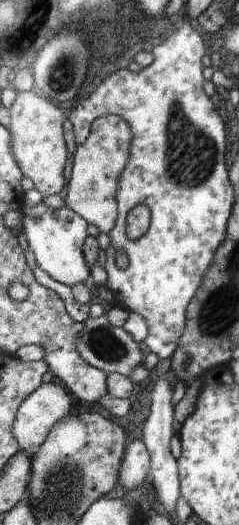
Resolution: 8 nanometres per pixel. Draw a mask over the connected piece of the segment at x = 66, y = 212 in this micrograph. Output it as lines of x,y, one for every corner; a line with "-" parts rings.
41,202
32,208
18,207
22,213
21,232
26,235
28,248
34,254
36,264
58,282
71,287
84,284
90,277
90,268
84,260
82,248
88,235
93,232
86,220
66,206
54,210

